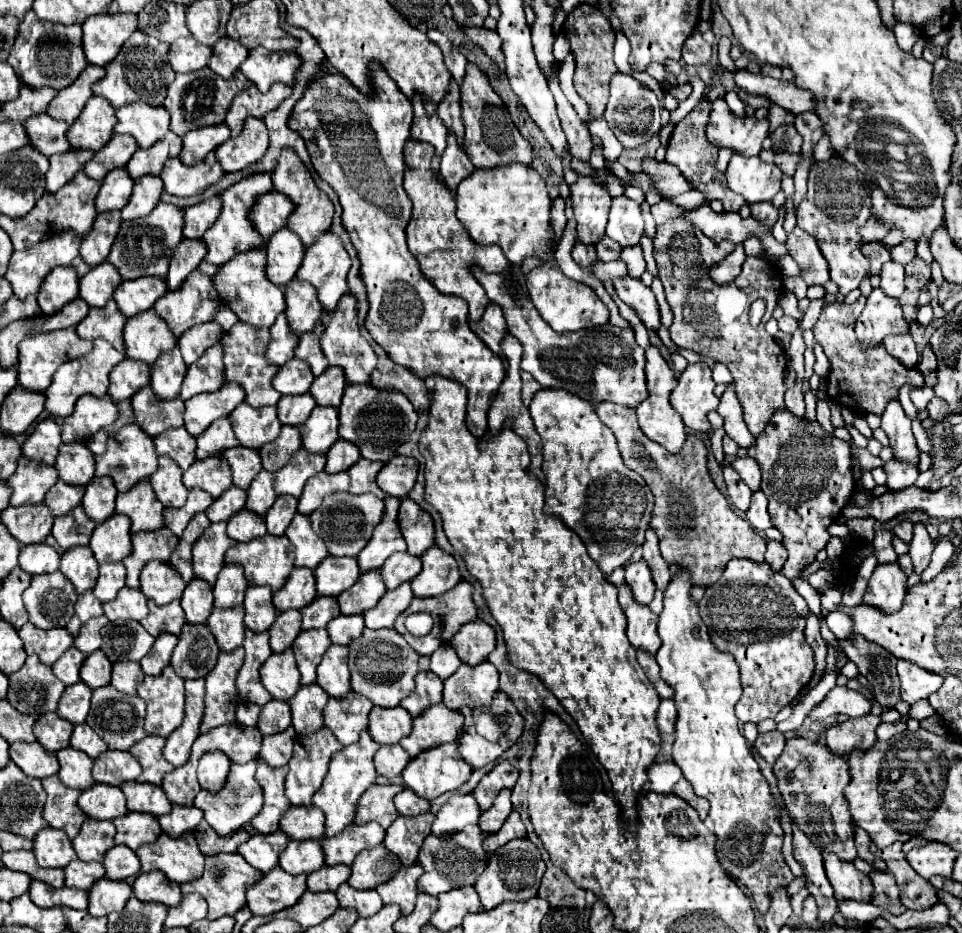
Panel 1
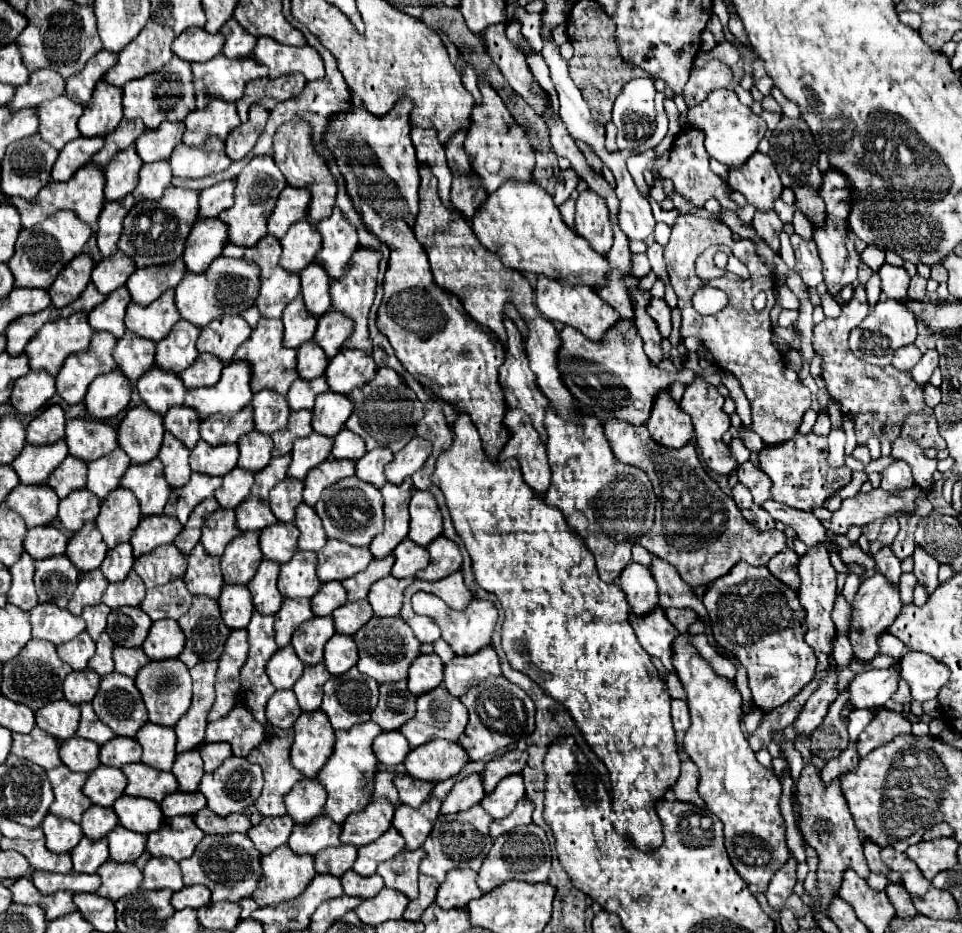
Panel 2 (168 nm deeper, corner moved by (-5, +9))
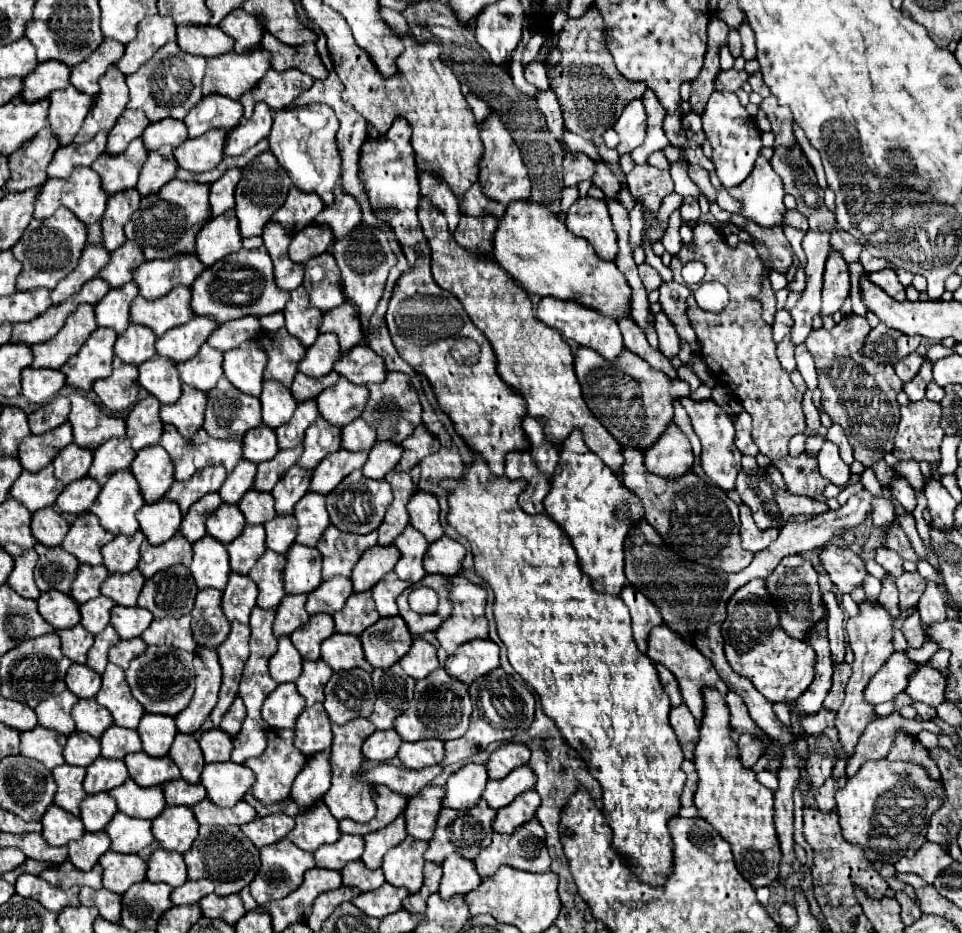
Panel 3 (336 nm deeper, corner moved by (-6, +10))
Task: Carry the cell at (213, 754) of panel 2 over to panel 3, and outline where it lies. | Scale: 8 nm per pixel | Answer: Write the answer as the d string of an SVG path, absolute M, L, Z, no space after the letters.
M214 728L214 730L204 732L200 736L200 748L204 752L206 764L210 764L210 762L224 762L224 760L230 758L232 738L226 732L222 732L220 728Z

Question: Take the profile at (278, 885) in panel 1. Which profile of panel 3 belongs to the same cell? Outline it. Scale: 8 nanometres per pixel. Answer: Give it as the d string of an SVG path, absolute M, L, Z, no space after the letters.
M282 838L280 842L276 842L272 846L260 848L260 858L262 858L262 868L256 874L254 882L250 884L250 894L254 896L254 900L258 900L260 906L266 904L268 900L286 898L290 892L294 892L302 884L306 870L316 866L312 852L298 850L298 846L294 846L288 838Z

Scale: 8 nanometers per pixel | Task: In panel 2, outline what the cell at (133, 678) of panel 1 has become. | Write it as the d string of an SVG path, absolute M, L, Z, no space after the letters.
M115 647L113 649L113 661L115 661L115 671L135 677L137 671L149 661L145 651L139 649L125 649L125 647Z

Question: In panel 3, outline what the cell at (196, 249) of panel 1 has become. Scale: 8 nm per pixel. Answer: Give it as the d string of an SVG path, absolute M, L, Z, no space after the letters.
M234 210L210 218L210 222L202 226L196 238L196 256L204 266L212 266L224 256L238 252L240 248L242 240L238 234L238 220L234 218Z

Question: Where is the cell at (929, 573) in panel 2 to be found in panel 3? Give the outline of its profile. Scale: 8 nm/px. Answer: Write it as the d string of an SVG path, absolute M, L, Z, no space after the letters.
M926 580L926 590L918 602L918 610L920 610L920 618L924 626L946 620L946 604L944 604L942 592L930 580Z

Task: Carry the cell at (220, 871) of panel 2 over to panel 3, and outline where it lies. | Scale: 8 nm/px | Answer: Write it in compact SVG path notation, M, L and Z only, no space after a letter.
M200 826L200 834L192 848L184 852L184 862L188 868L188 880L210 878L214 882L214 894L230 896L246 888L260 870L258 848L246 838L240 826Z

